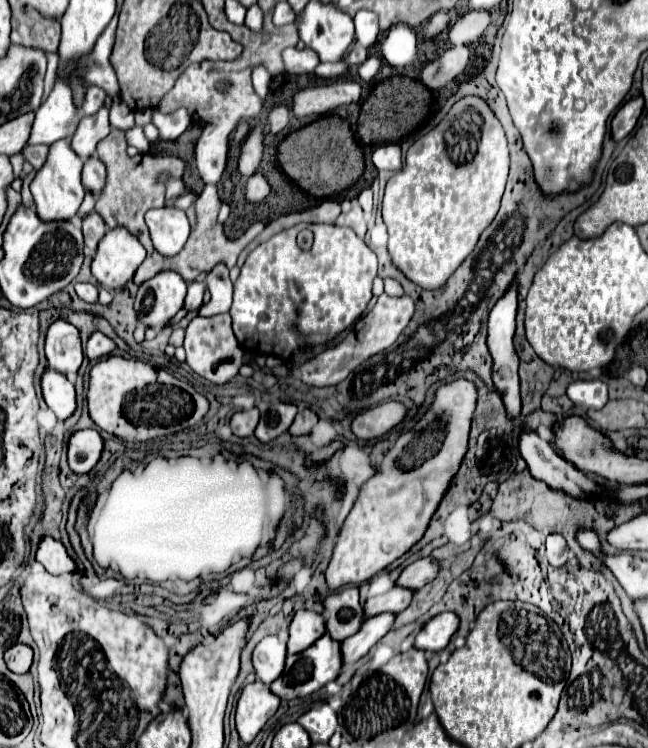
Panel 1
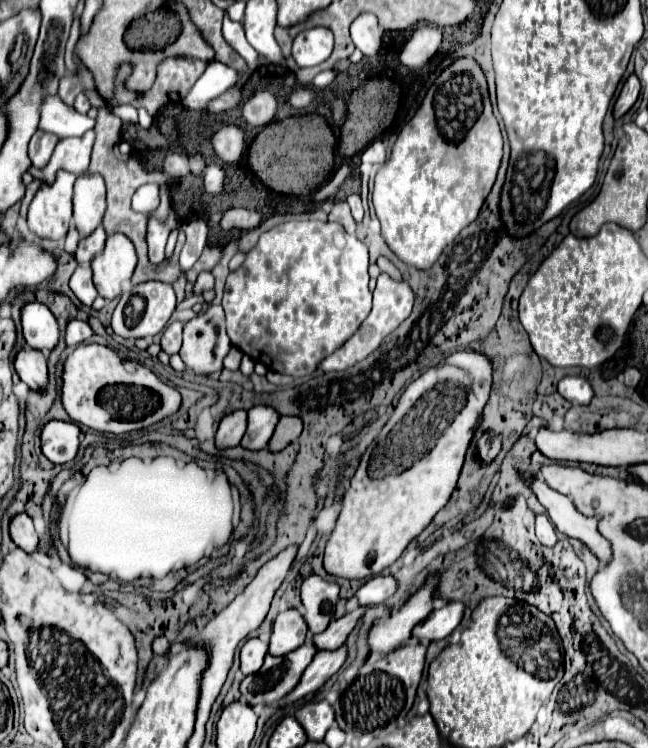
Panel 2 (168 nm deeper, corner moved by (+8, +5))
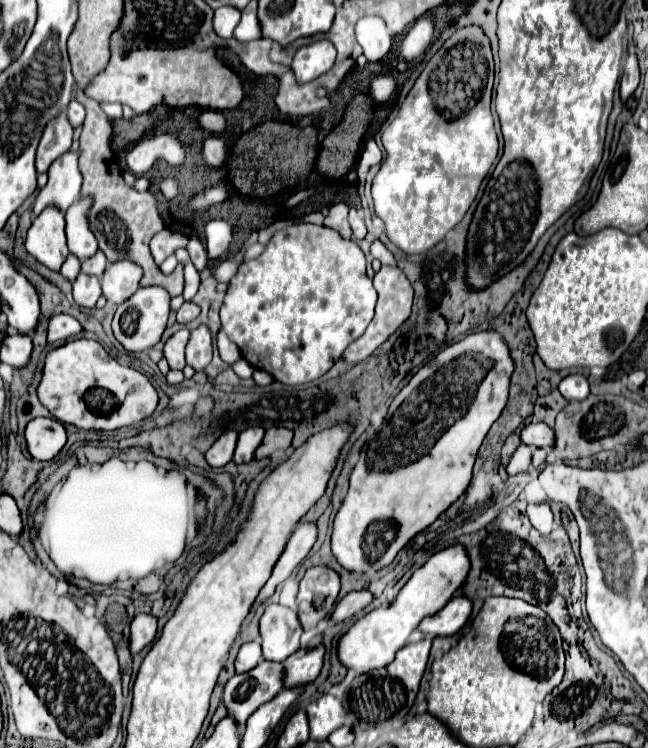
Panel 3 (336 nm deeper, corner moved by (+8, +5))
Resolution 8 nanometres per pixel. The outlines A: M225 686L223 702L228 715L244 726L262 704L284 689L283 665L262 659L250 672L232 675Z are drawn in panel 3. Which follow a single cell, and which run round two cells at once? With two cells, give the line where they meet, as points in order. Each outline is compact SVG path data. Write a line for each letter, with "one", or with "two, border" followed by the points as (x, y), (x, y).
A: one

